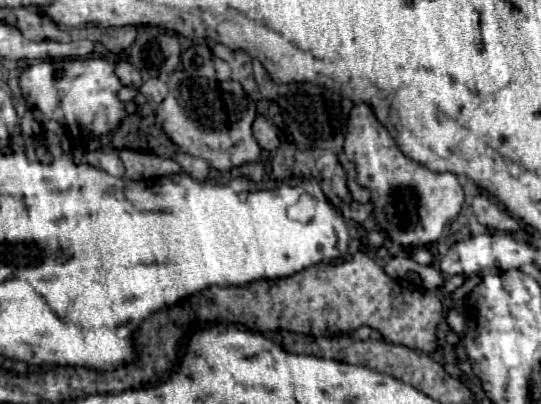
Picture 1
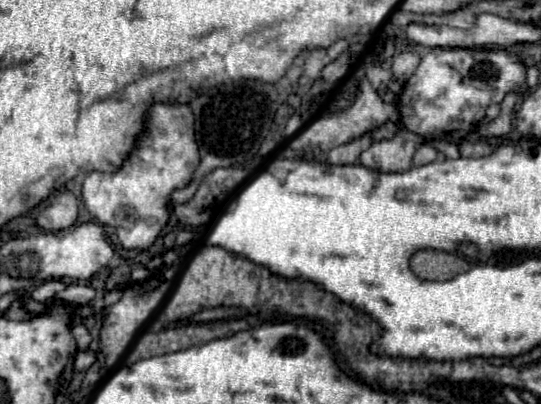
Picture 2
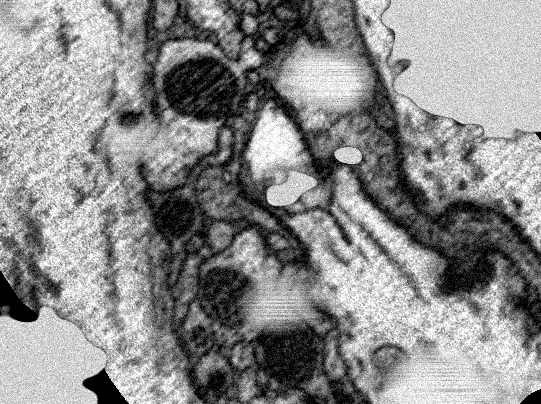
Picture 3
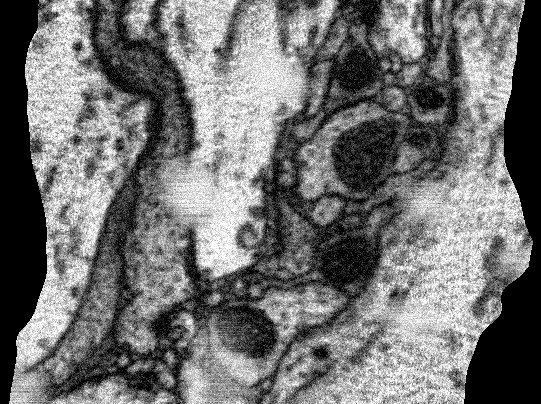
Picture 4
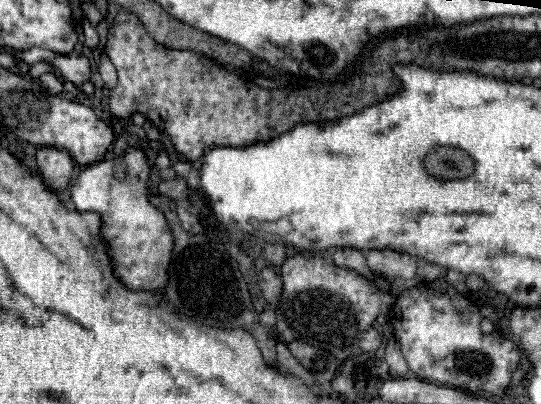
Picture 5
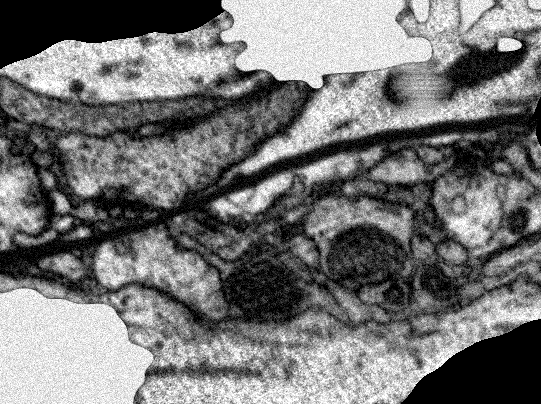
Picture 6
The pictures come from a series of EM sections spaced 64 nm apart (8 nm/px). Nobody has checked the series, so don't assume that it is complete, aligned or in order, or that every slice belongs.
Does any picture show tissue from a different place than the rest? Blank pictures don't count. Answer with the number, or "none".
none

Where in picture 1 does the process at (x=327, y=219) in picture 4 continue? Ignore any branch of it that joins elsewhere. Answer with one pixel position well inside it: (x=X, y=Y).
(x=265, y=133)

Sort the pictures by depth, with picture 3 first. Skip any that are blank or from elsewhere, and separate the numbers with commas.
3, 4, 1, 6, 2, 5

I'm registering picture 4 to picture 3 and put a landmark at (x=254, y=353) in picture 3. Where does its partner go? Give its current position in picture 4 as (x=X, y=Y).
(x=382, y=94)

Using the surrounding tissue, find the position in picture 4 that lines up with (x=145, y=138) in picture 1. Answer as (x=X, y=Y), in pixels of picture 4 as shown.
(x=351, y=81)

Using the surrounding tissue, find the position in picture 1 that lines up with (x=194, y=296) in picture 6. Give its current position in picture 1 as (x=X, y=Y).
(x=381, y=134)

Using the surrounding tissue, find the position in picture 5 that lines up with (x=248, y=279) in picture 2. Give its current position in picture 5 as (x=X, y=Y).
(x=274, y=117)

